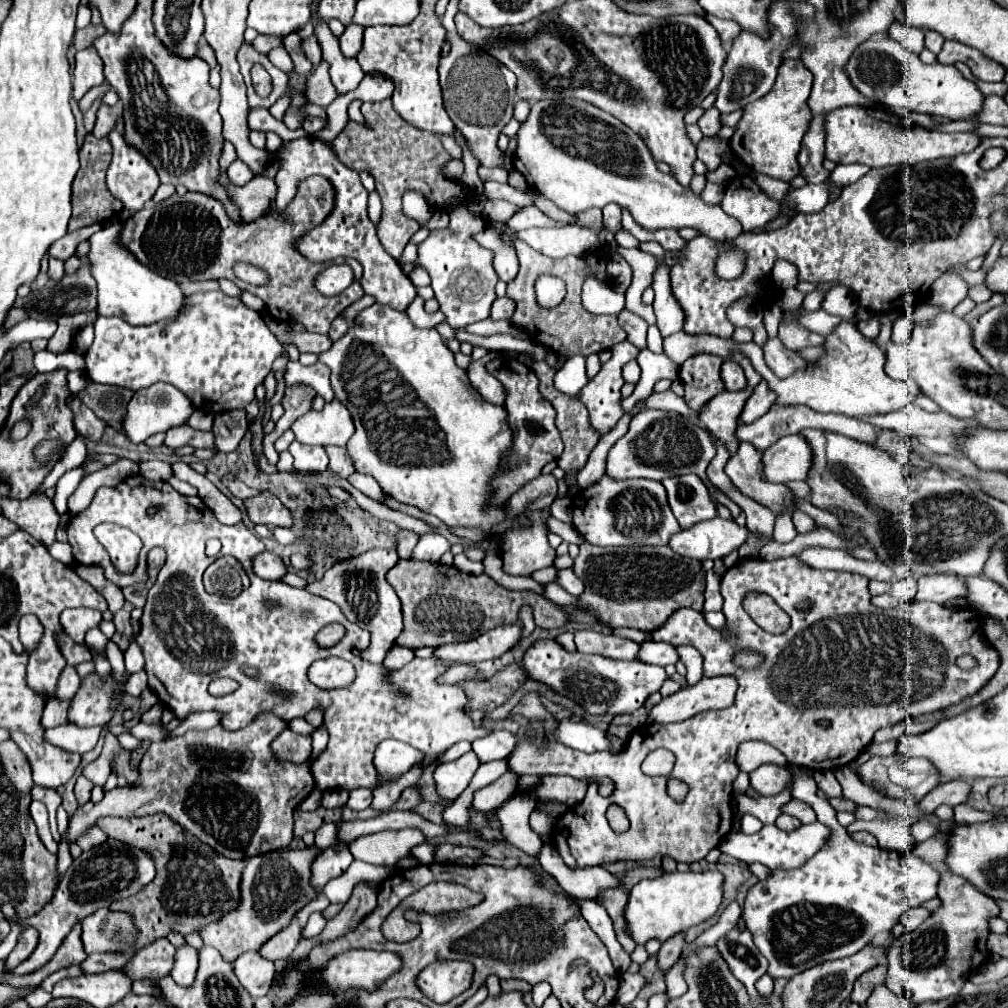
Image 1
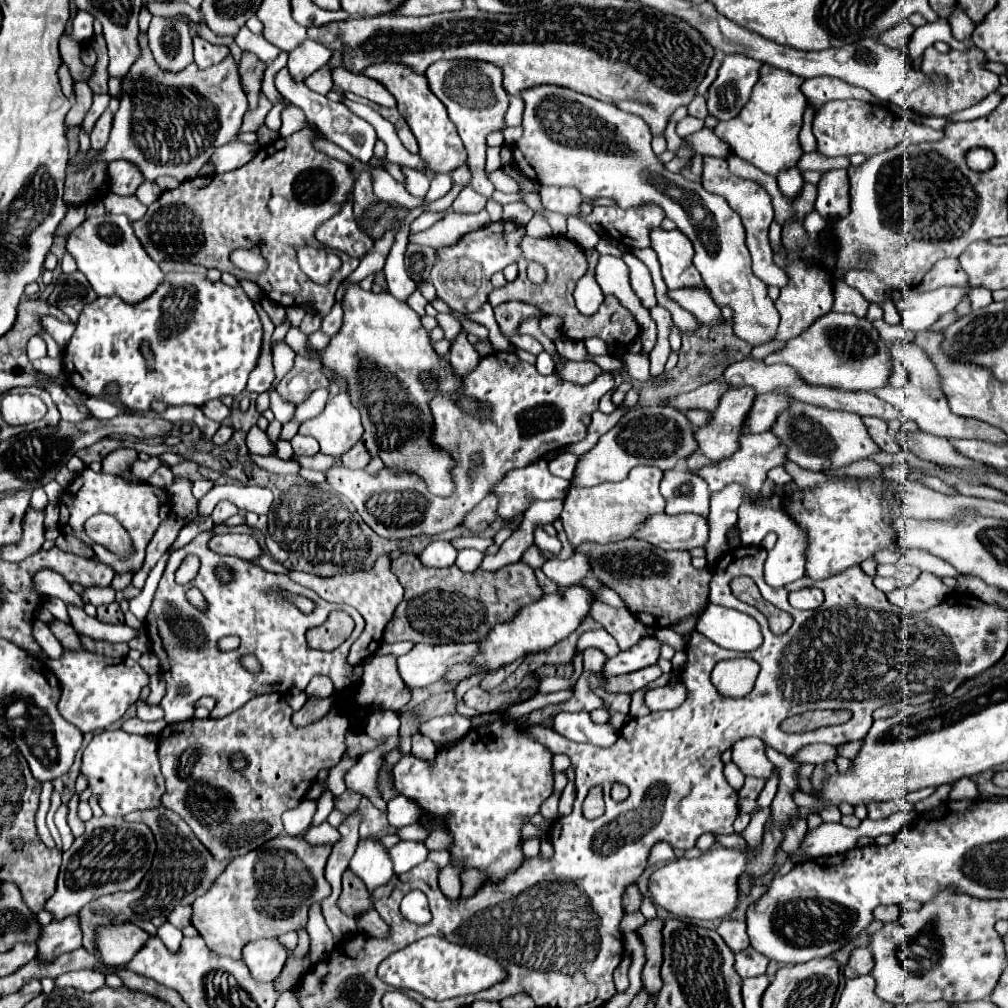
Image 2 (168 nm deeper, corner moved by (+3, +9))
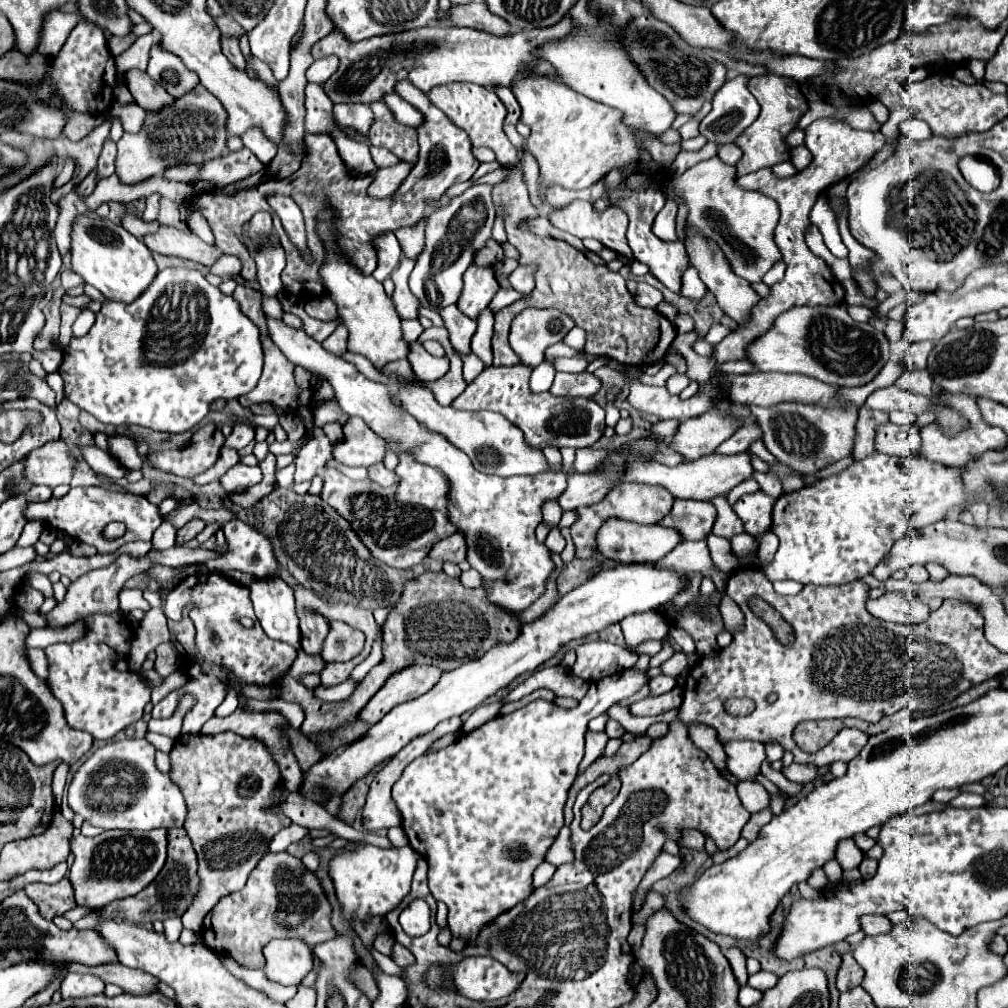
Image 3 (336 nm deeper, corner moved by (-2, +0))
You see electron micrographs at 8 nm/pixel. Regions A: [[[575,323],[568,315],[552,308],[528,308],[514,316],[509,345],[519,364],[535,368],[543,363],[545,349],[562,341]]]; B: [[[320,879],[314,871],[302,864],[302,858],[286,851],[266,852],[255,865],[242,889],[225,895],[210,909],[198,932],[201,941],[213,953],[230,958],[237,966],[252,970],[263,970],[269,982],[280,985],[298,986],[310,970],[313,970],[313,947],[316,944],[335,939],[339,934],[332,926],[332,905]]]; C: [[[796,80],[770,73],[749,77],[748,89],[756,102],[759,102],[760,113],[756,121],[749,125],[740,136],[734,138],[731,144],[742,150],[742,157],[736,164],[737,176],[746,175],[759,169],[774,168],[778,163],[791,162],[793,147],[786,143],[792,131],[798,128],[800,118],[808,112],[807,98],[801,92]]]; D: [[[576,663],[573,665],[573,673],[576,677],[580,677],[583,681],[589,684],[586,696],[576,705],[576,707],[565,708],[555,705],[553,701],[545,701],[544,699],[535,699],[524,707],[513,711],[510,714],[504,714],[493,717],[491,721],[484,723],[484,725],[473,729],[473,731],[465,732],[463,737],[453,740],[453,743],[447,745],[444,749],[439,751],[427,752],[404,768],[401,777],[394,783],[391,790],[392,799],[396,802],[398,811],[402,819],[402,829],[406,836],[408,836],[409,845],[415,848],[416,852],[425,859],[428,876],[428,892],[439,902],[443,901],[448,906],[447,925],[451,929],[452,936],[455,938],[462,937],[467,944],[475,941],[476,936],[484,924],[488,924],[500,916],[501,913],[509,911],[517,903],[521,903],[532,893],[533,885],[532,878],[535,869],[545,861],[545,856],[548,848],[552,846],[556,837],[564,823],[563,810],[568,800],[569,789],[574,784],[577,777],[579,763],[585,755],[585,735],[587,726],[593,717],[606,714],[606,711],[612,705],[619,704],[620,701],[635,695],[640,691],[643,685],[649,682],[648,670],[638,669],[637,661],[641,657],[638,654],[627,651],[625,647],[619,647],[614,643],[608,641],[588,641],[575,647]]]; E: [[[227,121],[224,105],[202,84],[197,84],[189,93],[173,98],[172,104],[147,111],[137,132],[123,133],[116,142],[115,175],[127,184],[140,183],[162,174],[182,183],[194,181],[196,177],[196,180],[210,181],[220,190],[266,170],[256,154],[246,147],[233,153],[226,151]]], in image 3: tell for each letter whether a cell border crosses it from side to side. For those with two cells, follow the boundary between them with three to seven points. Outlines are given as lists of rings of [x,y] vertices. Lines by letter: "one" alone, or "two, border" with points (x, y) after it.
A: one
B: two, border (312, 948), (299, 938), (273, 938), (261, 951), (264, 959), (263, 969)
C: one
D: two, border (634, 666), (606, 674), (589, 684)
E: two, border (226, 151), (202, 164), (181, 163), (171, 166), (165, 173)

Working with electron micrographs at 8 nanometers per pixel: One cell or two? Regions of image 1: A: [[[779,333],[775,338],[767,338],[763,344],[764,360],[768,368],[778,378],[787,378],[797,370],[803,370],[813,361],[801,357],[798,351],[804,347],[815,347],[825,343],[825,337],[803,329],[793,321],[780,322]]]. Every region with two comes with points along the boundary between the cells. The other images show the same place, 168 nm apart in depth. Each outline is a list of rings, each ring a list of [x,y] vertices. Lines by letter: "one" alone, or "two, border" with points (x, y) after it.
A: two, border (777, 337), (786, 346), (797, 351)

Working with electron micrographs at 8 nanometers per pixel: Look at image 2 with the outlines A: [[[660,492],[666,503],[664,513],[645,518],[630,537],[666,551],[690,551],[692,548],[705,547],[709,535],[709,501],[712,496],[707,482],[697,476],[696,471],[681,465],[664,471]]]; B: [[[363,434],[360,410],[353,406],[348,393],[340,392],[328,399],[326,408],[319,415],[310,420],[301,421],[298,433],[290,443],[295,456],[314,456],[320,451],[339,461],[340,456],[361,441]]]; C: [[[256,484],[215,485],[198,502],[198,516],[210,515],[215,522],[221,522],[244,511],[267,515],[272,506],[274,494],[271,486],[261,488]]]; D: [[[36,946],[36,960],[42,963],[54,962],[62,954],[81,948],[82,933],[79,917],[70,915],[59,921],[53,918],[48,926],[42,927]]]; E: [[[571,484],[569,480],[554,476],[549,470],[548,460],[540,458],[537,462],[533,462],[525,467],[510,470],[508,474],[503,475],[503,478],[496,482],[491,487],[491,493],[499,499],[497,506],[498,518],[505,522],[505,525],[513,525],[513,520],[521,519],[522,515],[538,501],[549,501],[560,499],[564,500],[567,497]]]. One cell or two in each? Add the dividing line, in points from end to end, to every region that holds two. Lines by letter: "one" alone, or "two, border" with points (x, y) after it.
A: two, border (664, 513), (697, 513), (707, 519)
B: two, border (298, 433), (310, 435), (316, 441), (320, 450)
C: two, border (241, 512), (230, 501), (222, 500), (209, 514)
D: one
E: one

